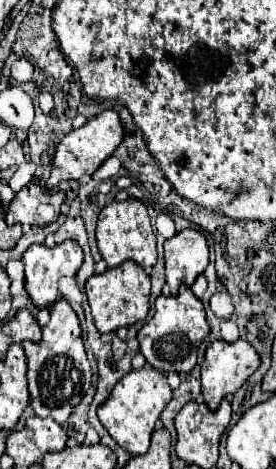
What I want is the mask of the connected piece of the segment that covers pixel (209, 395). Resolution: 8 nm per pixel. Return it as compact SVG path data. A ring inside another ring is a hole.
M238 339L236 343L226 343L226 341L210 343L202 365L202 395L210 411L214 411L226 395L236 393L244 385L244 381L258 369L258 365L260 365L260 357L248 341Z

